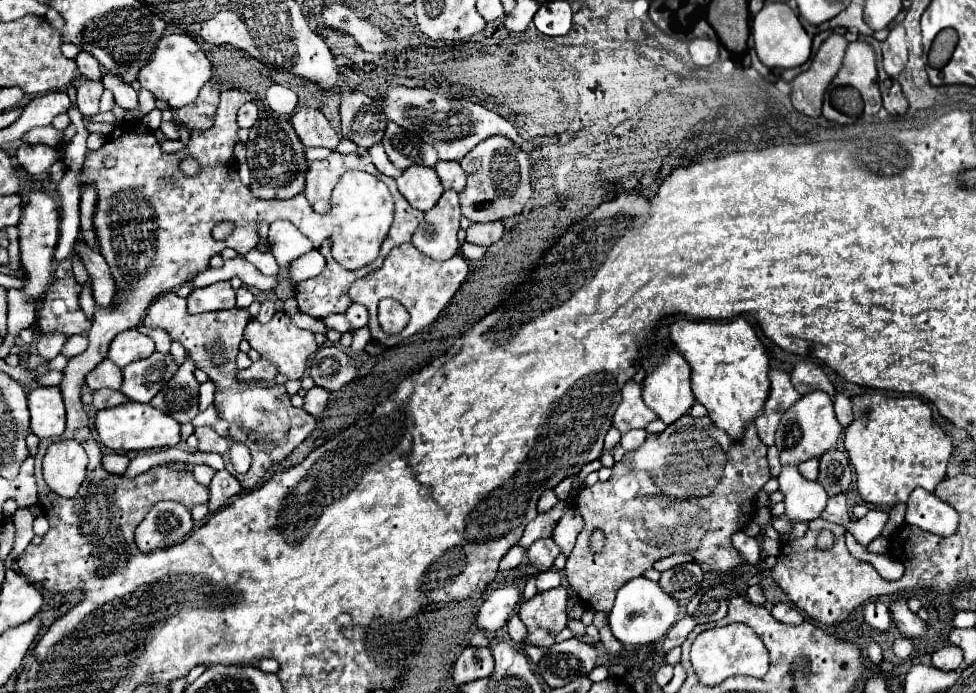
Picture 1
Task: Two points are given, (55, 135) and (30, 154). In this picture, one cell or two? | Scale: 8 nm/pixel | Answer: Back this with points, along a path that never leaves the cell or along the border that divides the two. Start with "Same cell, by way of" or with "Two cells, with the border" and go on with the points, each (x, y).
Two cells, with the border (23, 142), (29, 144), (46, 144), (60, 151)

